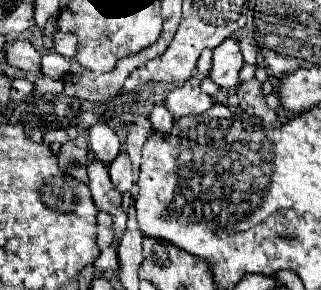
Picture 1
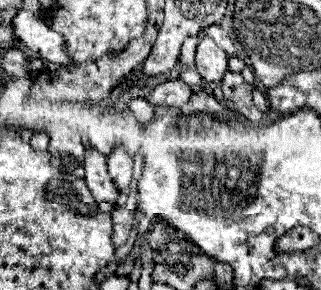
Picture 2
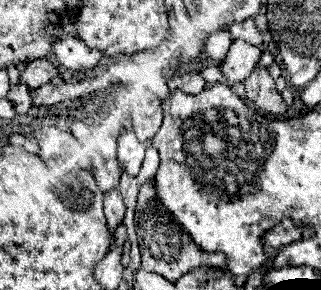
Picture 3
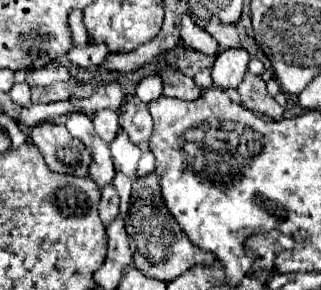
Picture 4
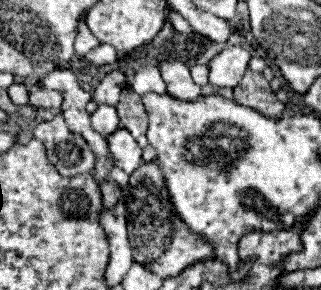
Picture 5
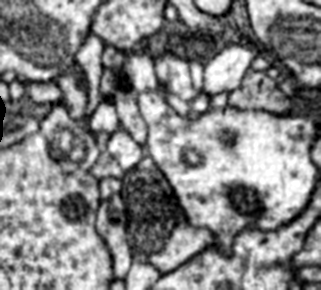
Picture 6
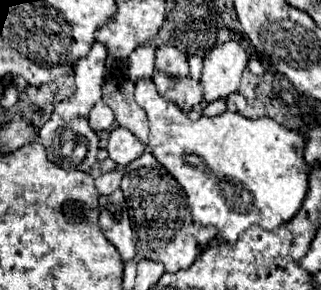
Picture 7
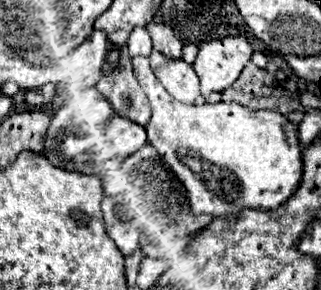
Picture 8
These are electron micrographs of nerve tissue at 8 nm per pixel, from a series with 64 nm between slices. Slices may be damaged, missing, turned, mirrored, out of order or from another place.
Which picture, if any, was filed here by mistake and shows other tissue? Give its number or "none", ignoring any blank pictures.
none

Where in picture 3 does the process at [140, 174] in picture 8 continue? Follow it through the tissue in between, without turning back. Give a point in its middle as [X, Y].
[166, 250]

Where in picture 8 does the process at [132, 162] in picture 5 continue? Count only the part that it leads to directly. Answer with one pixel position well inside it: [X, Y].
[125, 138]

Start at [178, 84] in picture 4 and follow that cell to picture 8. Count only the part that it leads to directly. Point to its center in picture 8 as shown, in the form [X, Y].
[165, 42]

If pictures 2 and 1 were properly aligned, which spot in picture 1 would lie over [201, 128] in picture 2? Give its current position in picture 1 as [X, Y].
[212, 130]

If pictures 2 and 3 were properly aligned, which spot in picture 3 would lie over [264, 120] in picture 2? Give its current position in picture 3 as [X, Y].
[288, 115]

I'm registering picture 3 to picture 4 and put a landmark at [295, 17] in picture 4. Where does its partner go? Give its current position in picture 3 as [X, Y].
[311, 5]

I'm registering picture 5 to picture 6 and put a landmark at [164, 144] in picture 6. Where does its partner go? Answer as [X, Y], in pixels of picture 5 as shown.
[166, 139]

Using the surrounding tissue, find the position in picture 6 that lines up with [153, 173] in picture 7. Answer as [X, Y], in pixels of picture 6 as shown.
[152, 174]

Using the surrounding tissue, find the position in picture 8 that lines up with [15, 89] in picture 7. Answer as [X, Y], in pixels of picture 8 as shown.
[15, 93]

